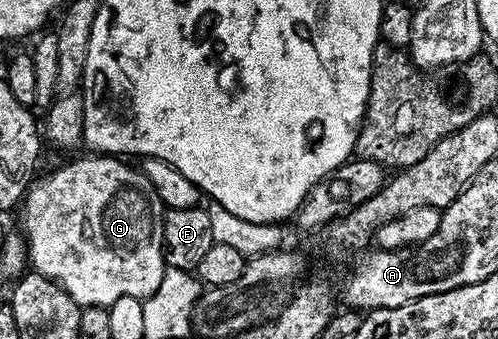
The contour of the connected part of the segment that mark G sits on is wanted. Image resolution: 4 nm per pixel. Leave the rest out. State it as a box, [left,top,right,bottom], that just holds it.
[24,156,166,308]

